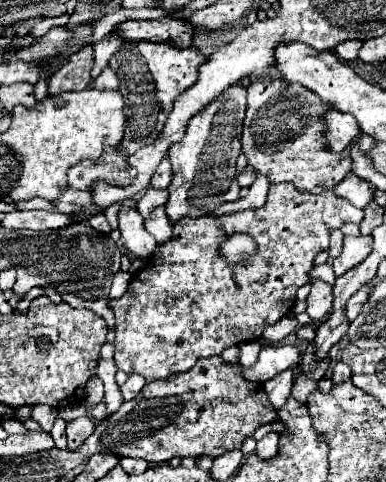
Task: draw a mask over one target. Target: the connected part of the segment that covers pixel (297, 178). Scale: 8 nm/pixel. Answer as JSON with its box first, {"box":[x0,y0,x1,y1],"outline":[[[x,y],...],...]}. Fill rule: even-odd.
{"box":[243,81,351,193],"outline":[[[251,81],[247,87],[247,115],[243,123],[243,153],[249,159],[249,165],[255,167],[259,175],[269,175],[271,183],[293,183],[299,191],[309,193],[321,193],[325,189],[331,189],[333,183],[339,183],[351,169],[351,157],[349,155],[333,155],[325,151],[325,139],[321,131],[325,131],[325,125],[321,123],[323,113],[331,109],[327,103],[321,103],[313,91],[297,85],[297,83],[285,83],[285,81]]]}

